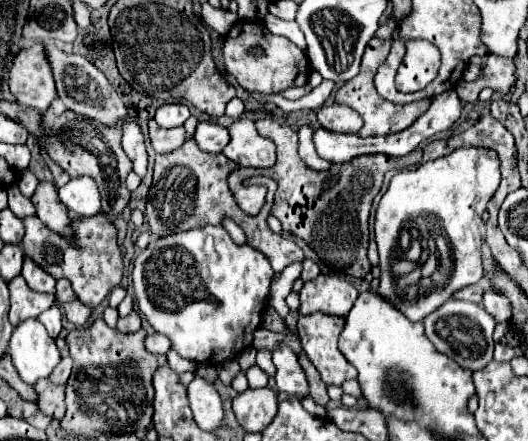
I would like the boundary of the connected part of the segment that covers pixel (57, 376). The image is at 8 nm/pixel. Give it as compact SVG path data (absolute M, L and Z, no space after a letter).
M64 357L58 365L56 365L56 369L52 371L52 375L50 375L50 381L54 383L54 385L64 385L66 381L68 381L68 377L70 377L70 373L72 373L72 359L70 357Z

